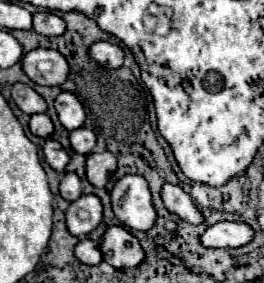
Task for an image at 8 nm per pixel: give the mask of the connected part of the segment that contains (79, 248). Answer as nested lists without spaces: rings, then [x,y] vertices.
[[[81,239],[75,245],[75,257],[85,265],[99,265],[101,263],[101,251],[99,245],[91,239]]]

